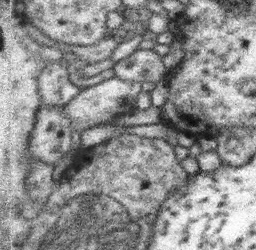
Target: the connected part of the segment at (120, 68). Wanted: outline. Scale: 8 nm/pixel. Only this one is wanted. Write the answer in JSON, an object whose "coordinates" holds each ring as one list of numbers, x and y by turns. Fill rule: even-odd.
{"coordinates":[[136,50,133,54,114,65,115,77,119,77,124,81,138,81,138,82,158,82,166,80,169,75,170,69,166,68,164,65,164,58,160,54,152,50]]}

